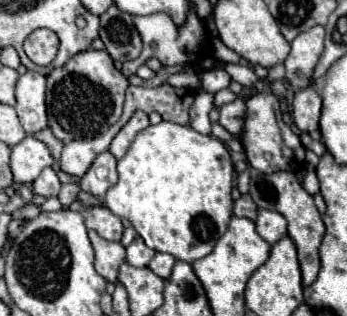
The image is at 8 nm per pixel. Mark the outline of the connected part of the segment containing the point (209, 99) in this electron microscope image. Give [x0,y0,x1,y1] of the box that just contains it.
[190,93,214,135]

